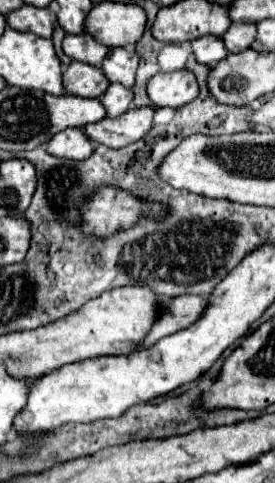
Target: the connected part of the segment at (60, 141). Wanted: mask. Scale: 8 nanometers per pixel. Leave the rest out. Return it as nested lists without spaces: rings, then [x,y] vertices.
[[[66,128],[64,132],[58,132],[50,142],[48,142],[48,152],[58,156],[58,158],[68,158],[68,160],[84,160],[92,156],[94,144],[84,136],[80,128]]]

